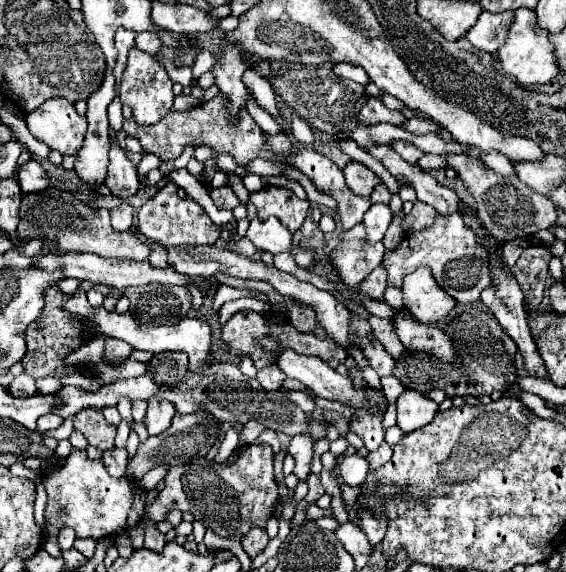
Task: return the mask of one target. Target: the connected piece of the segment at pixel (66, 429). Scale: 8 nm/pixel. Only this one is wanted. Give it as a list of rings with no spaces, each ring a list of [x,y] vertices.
[[[71,415],[64,420],[64,424],[61,427],[53,431],[43,432],[43,436],[55,437],[58,441],[68,439],[71,433],[74,431],[73,420],[75,415]]]

